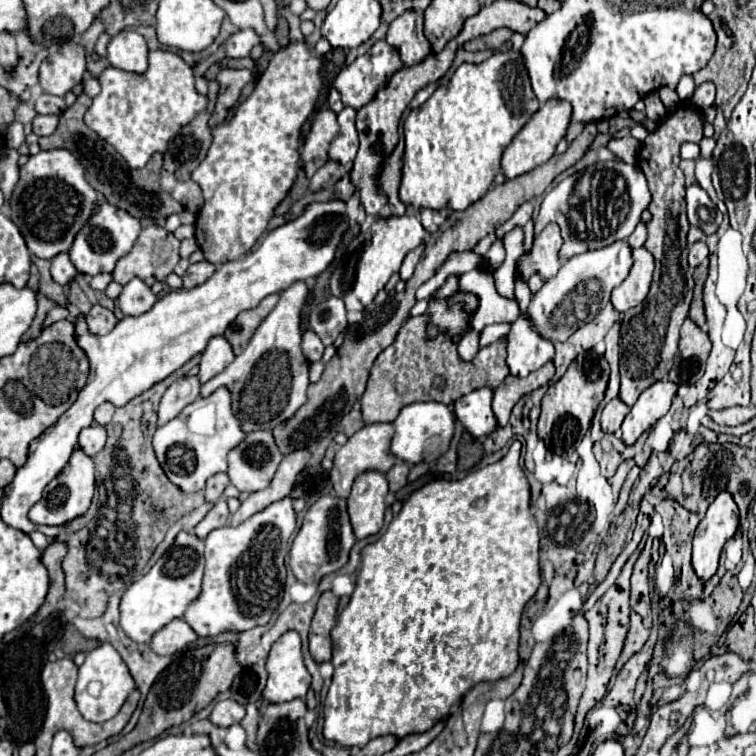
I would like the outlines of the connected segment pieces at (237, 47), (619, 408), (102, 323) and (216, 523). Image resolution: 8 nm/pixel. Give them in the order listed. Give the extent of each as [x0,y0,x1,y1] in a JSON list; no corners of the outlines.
[[225,29,261,57],[601,397,629,433],[87,305,117,335],[195,499,229,539]]

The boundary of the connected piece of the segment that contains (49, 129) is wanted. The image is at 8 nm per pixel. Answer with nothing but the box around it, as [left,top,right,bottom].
[33,115,59,135]

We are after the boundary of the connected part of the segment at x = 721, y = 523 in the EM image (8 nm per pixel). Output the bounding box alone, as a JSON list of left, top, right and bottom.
[693,491,739,581]

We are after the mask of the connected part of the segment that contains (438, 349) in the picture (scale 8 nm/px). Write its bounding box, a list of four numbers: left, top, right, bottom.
[359,315,509,425]

